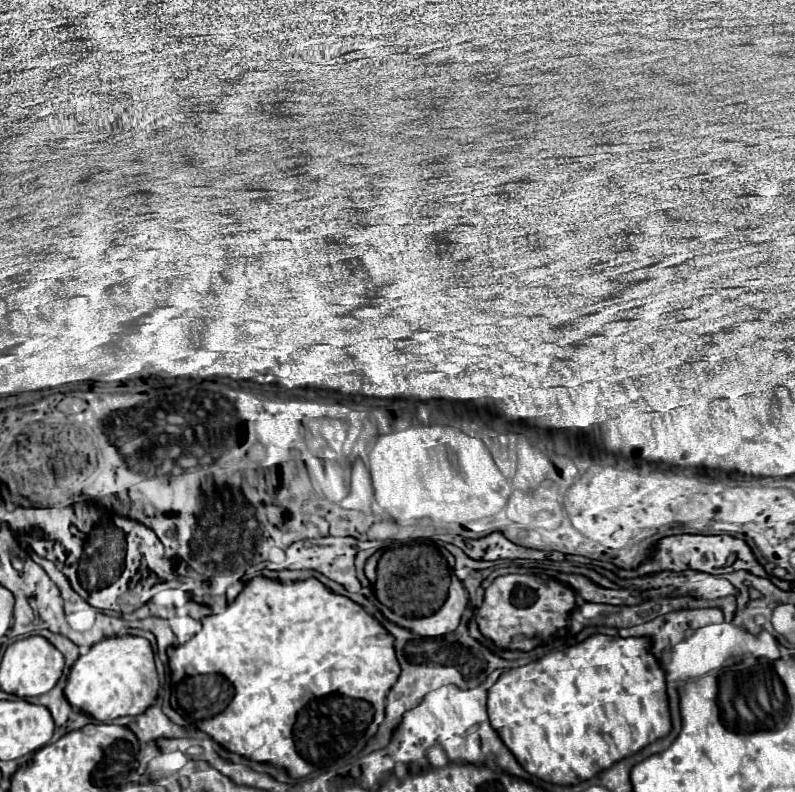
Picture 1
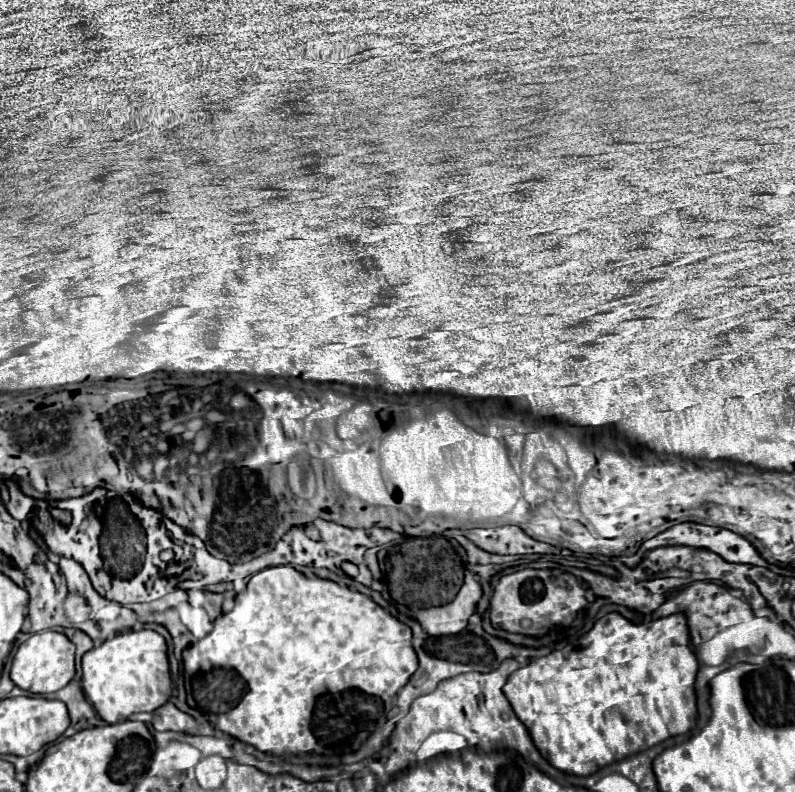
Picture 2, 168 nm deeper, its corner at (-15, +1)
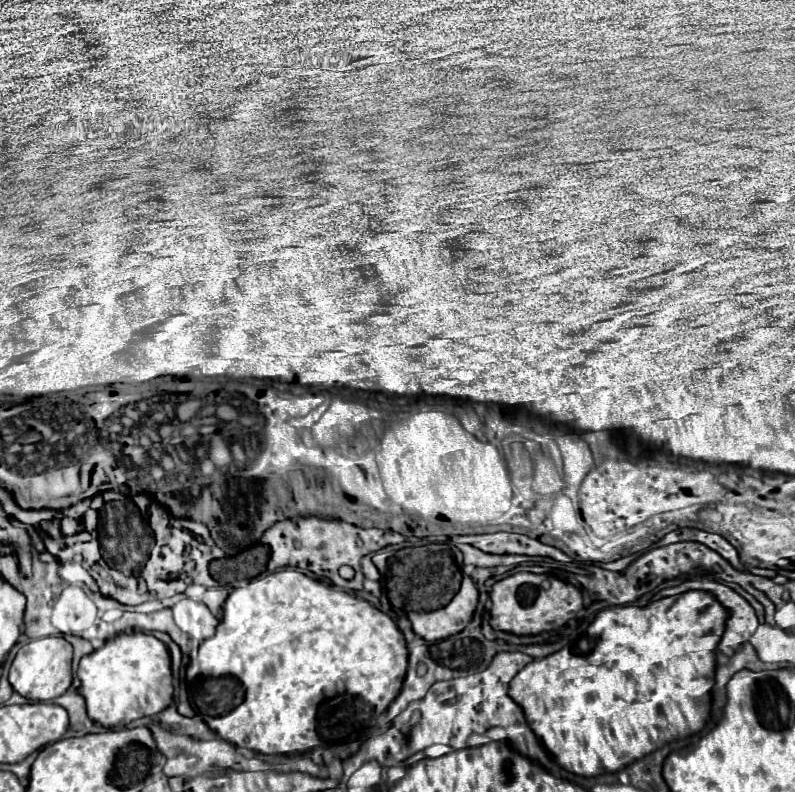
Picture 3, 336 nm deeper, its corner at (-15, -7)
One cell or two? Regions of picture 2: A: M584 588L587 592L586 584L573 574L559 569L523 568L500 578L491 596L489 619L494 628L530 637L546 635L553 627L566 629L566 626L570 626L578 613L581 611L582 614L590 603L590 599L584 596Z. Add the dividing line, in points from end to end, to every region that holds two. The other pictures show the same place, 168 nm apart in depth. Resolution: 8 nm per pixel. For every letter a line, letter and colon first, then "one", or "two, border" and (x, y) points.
A: one

